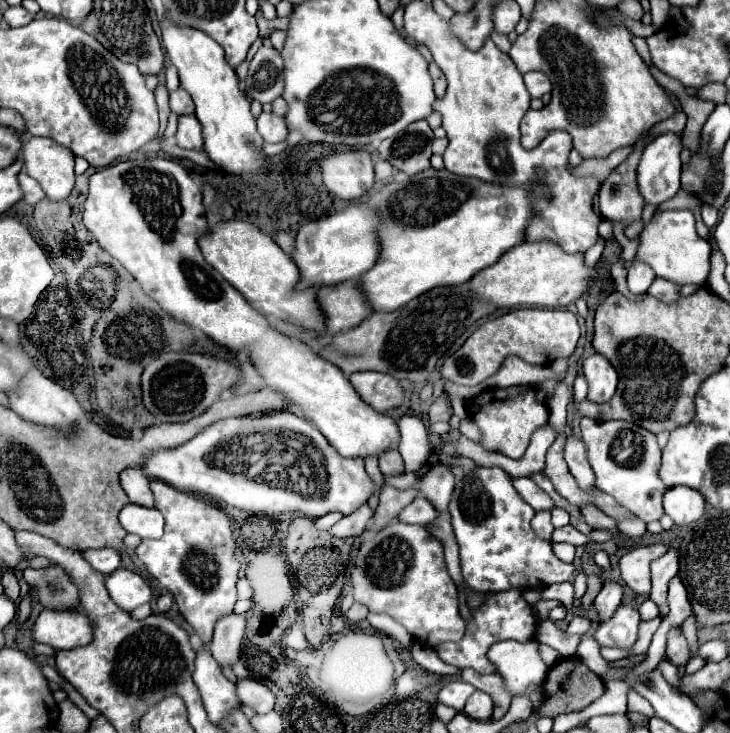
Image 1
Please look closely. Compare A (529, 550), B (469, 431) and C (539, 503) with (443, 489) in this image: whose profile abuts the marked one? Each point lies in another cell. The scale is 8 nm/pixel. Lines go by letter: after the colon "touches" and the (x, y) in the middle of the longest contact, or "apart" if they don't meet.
A: touches (450, 496)
B: apart
C: apart

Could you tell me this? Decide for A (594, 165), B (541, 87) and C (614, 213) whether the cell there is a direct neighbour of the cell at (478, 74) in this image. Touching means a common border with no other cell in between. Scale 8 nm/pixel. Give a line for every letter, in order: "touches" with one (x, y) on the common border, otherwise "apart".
A: touches (583, 175)
B: touches (525, 87)
C: touches (598, 201)

